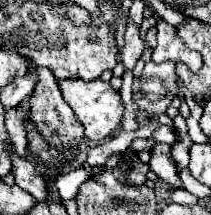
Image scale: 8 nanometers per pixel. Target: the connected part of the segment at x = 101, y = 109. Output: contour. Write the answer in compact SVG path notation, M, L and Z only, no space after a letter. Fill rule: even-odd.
M72 78L72 80L58 80L58 86L62 90L66 104L74 110L78 122L84 126L84 136L92 144L100 144L102 140L114 136L114 132L120 128L124 106L120 102L120 94L108 82L102 82L102 80L84 82L84 80Z

